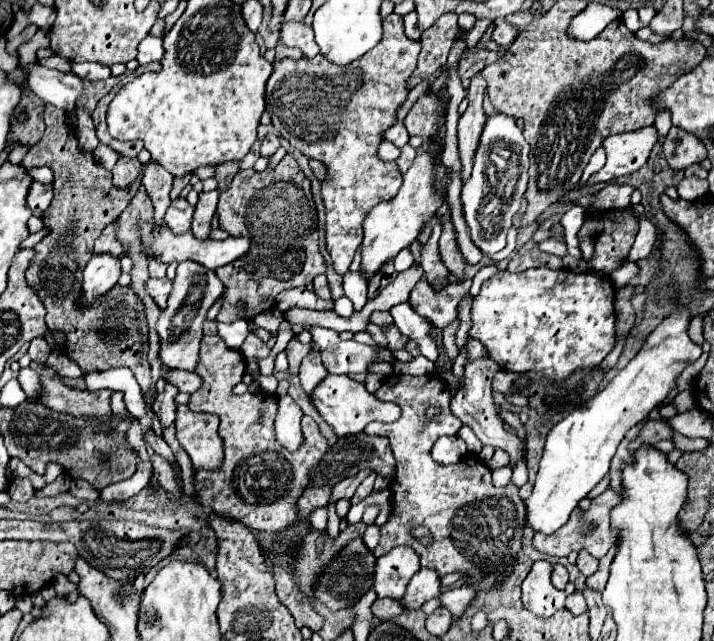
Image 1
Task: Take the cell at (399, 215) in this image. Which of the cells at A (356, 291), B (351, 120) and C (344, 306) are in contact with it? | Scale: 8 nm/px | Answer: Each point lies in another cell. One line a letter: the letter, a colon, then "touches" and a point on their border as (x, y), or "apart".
A: touches (363, 277)
B: touches (379, 204)
C: apart

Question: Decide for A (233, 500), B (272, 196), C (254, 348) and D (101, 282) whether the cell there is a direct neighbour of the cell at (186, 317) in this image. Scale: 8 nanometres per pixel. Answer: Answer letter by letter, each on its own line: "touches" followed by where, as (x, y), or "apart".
A: touches (197, 354)
B: touches (220, 280)
C: apart
D: apart

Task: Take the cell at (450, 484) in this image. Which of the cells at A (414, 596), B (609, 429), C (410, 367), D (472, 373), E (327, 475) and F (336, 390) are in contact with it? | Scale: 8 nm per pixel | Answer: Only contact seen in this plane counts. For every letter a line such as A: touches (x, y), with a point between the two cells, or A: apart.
A: touches (433, 569)
B: touches (525, 512)
C: touches (413, 375)
D: touches (452, 412)
E: touches (389, 447)
F: touches (383, 422)

